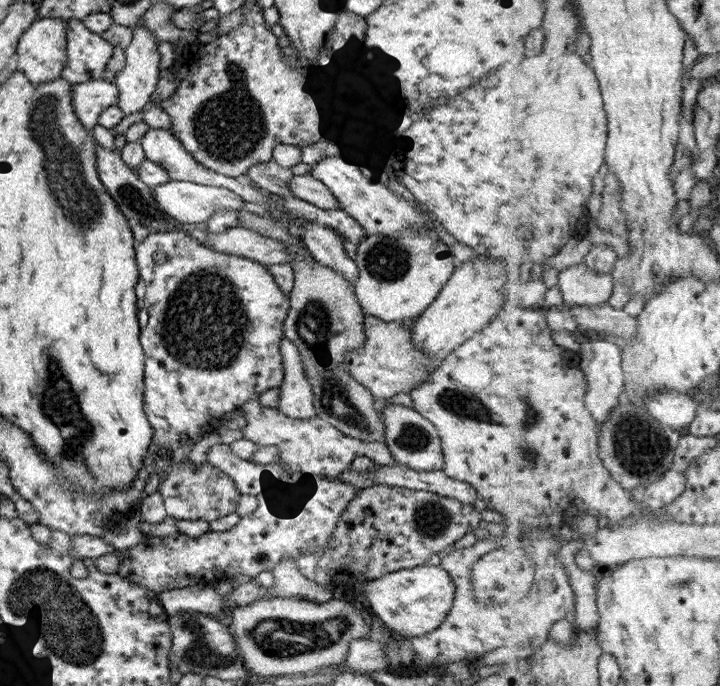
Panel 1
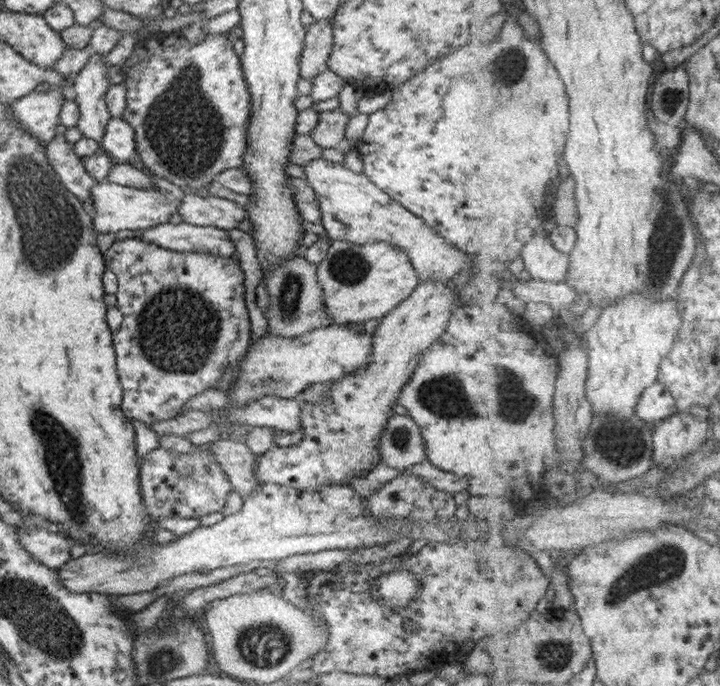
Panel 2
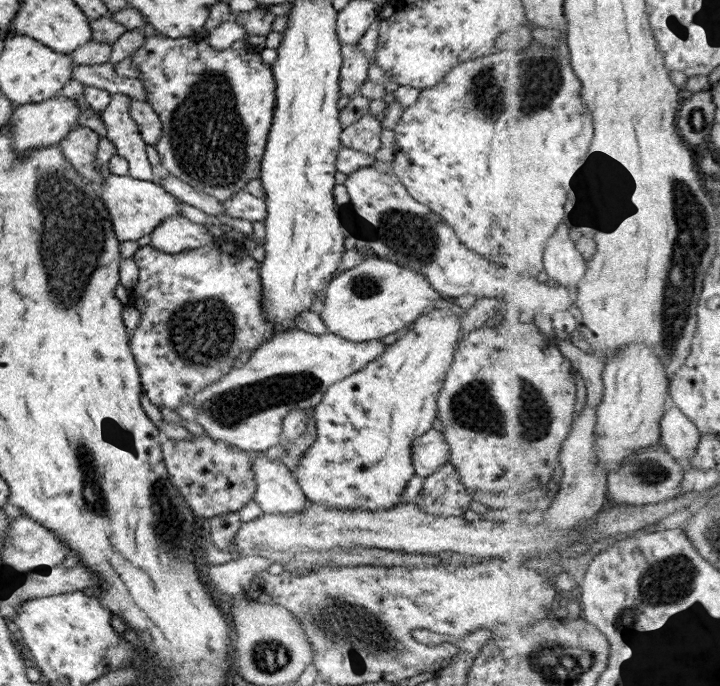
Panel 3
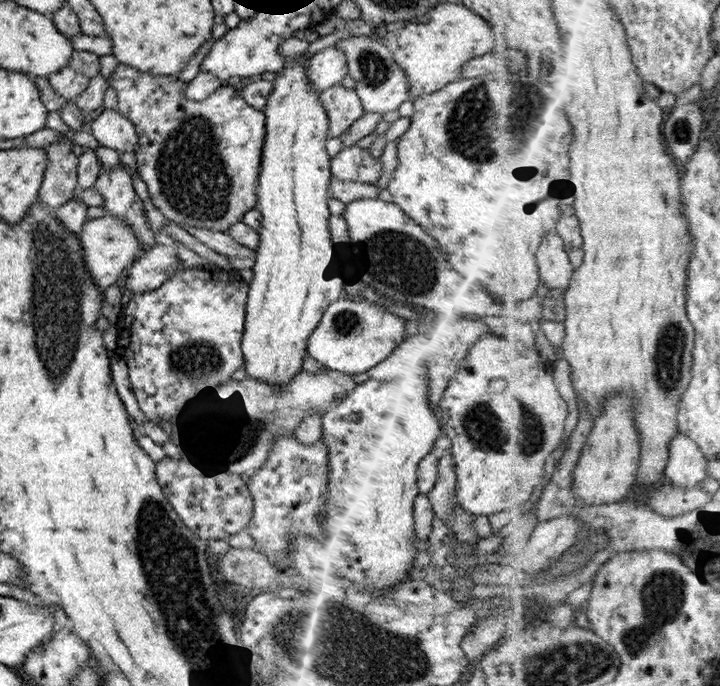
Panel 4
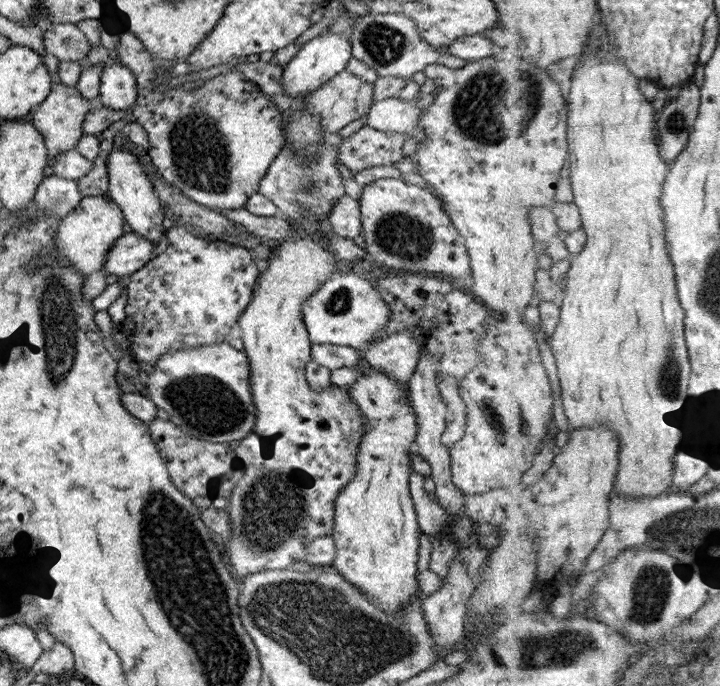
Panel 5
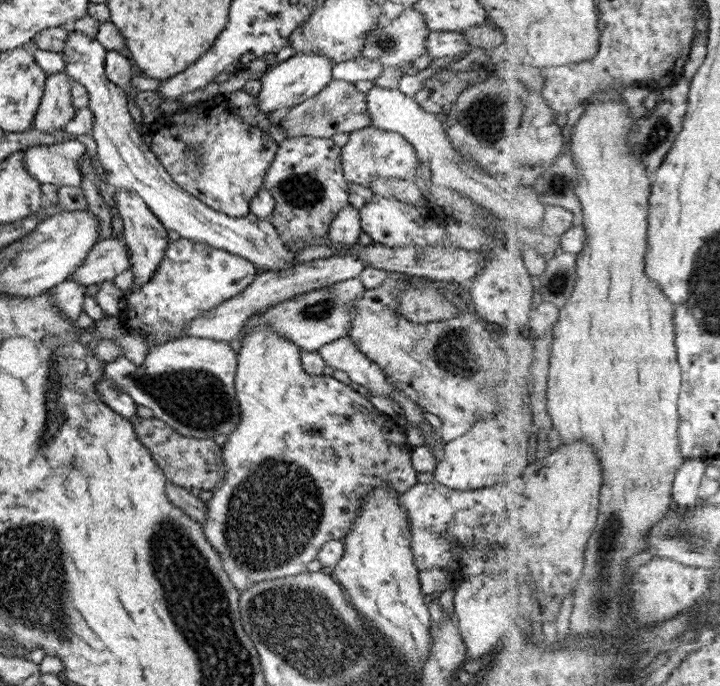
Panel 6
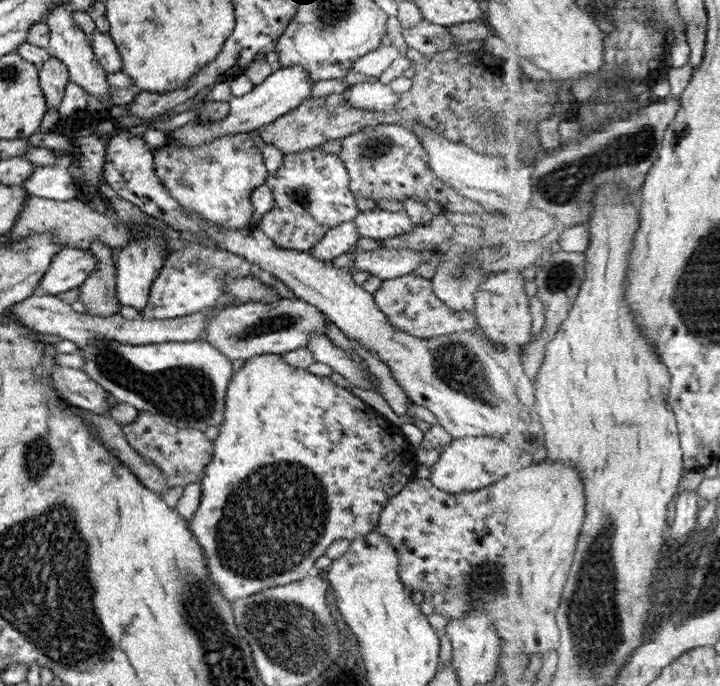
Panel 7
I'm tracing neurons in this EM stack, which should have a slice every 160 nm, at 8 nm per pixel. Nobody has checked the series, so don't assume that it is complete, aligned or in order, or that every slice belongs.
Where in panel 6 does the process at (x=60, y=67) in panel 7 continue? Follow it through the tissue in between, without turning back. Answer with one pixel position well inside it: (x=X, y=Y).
(x=56, y=110)

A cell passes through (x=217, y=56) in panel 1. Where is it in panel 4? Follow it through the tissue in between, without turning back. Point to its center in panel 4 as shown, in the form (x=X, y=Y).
(x=202, y=160)

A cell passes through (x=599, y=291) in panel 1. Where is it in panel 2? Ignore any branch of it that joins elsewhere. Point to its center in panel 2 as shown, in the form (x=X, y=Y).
(x=546, y=263)

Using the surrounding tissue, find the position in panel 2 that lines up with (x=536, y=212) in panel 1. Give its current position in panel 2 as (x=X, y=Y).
(x=506, y=200)

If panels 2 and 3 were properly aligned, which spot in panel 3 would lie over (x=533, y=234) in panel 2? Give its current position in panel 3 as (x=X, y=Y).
(x=562, y=247)

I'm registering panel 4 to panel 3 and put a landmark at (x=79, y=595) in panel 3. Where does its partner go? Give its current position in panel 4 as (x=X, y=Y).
(x=80, y=628)

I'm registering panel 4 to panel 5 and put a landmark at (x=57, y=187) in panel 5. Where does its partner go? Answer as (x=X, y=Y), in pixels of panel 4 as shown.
(x=49, y=220)

